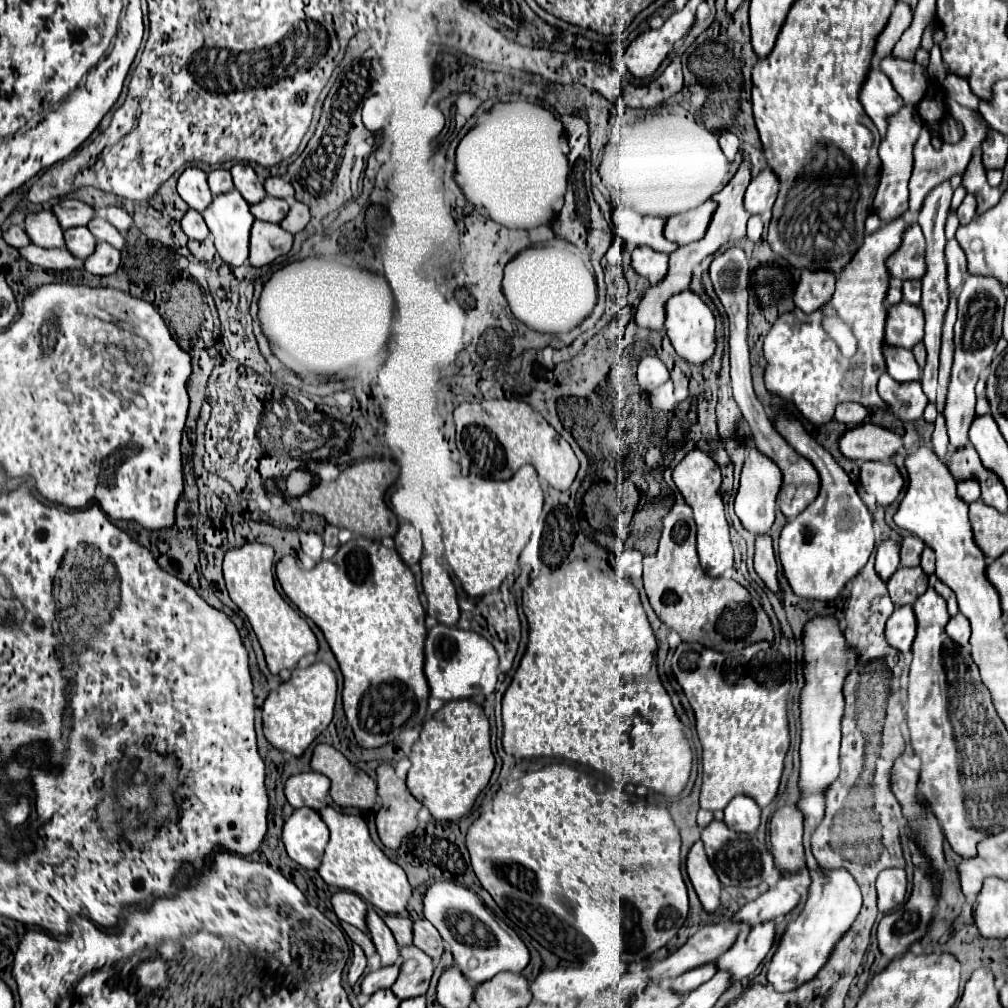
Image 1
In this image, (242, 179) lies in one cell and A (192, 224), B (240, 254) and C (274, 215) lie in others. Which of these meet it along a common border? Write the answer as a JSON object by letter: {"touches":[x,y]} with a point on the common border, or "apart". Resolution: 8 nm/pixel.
{"A":"apart","B":{"touches":[242,196]},"C":{"touches":[259,202]}}

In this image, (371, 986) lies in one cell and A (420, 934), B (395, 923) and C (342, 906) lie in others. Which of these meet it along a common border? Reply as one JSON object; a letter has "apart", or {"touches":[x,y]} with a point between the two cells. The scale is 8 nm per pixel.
{"A":"apart","B":"apart","C":"apart"}

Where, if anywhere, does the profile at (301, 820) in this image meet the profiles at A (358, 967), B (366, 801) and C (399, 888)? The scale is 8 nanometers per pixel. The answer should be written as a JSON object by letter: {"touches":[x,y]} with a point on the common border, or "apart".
{"A":"apart","B":"apart","C":{"touches":[327,840]}}

